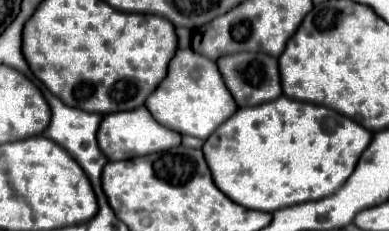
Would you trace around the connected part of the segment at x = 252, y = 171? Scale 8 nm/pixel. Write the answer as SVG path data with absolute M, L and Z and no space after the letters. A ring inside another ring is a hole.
M282 95L276 101L238 109L204 141L202 151L222 193L246 209L272 213L336 193L370 141L372 133L356 121L324 105Z

